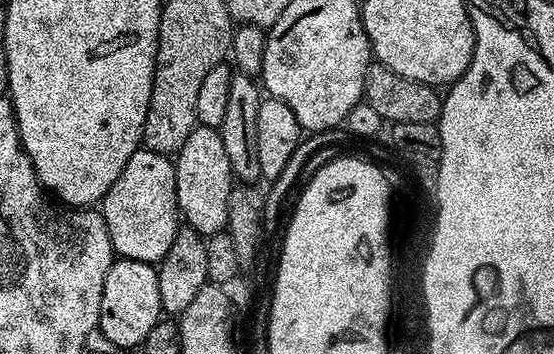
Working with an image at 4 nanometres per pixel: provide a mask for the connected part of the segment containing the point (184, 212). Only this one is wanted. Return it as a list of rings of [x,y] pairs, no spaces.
[[[195,126],[193,133],[188,137],[188,141],[184,141],[184,145],[178,151],[174,163],[174,172],[176,173],[178,209],[185,226],[196,229],[203,237],[225,232],[227,230],[228,199],[232,190],[232,176],[228,153],[224,153],[224,141],[221,134],[213,127]]]

